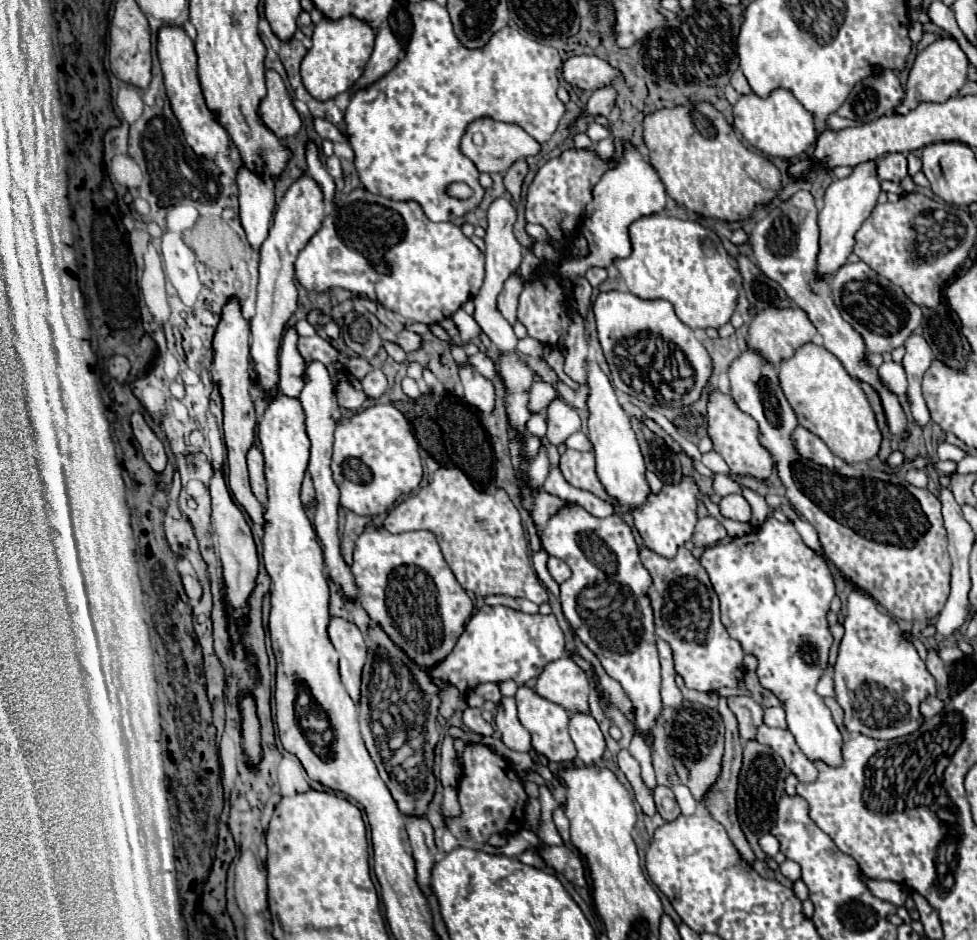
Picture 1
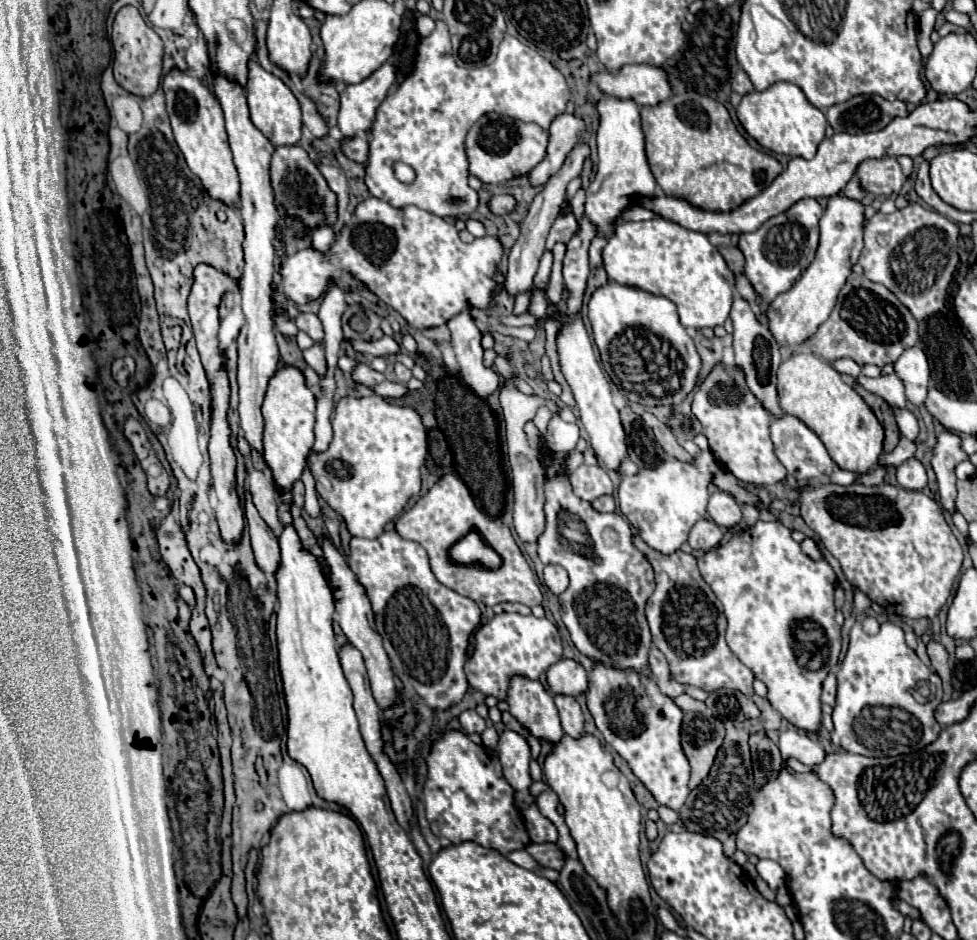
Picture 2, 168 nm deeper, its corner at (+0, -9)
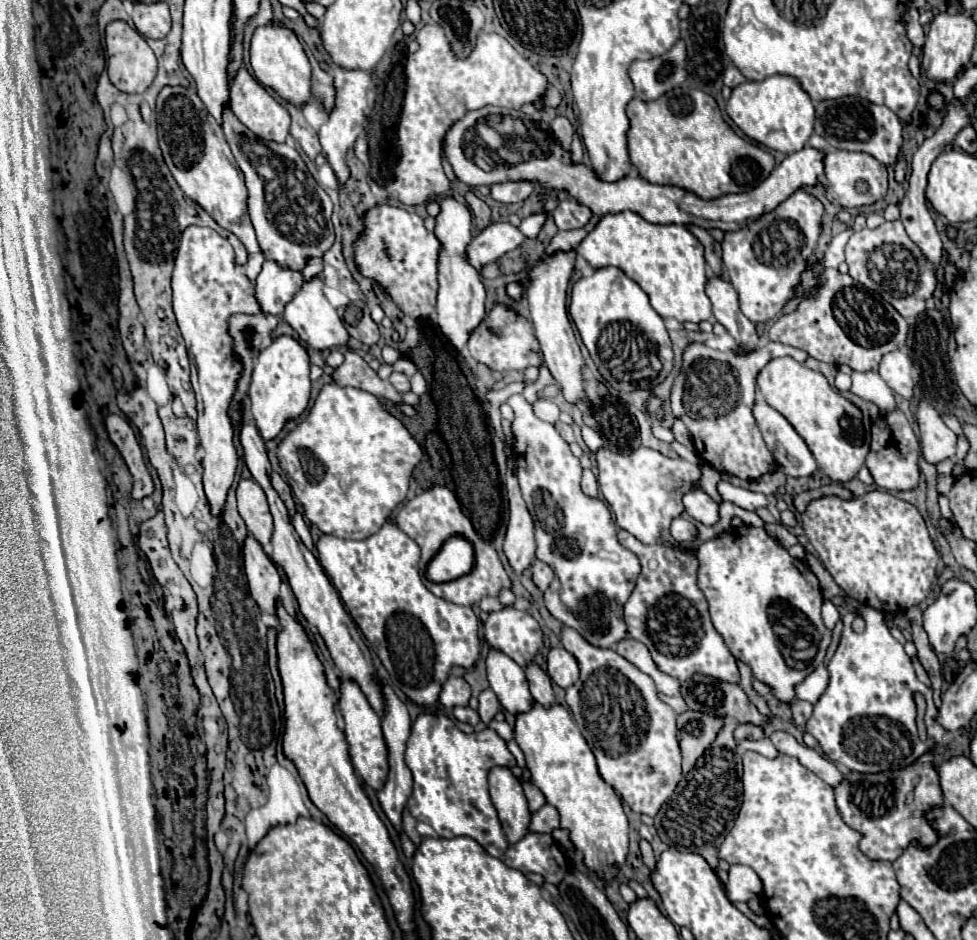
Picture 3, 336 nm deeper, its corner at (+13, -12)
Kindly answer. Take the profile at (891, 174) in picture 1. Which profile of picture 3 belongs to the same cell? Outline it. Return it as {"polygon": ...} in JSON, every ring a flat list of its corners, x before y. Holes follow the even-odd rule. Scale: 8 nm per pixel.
{"polygon":[[833,149,825,153,823,159,823,173,825,173,825,195,827,199,841,207,841,209,853,209,863,205,873,205,875,201,883,199,887,193,887,169,883,163,879,163,875,157,867,153,857,151,839,151]]}

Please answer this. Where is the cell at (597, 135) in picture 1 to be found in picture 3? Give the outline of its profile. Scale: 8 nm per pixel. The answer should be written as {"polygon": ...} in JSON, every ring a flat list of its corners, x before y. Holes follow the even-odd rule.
{"polygon":[[565,199,557,205,557,209,553,211,553,219,555,225,559,229,577,229,583,227,589,221,591,213,589,209,585,209,585,205,573,201,573,199]]}

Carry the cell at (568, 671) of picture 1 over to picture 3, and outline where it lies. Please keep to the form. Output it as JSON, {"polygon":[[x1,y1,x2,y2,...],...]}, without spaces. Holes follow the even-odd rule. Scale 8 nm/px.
{"polygon":[[563,647,551,649,547,655,547,675,563,689,573,685,579,677,577,659]]}

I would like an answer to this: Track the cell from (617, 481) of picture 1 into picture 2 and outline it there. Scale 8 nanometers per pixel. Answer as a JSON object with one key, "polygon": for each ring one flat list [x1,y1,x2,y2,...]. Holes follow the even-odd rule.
{"polygon":[[580,316,564,318,564,328,558,334,558,354,560,354,562,374,574,392,576,406,580,410,580,420,590,436,590,446,594,448,596,458,604,464,604,468,618,472,622,460,628,458,626,434,624,434,624,426,620,422,620,412,616,410,616,406,612,402,610,384,608,384,606,374,602,372,600,364,596,362,592,342,588,338,588,332,586,332]]}

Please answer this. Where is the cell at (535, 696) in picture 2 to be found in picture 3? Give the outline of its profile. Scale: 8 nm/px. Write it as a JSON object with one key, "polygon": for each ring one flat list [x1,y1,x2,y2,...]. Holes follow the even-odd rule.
{"polygon":[[491,649,487,655,487,679,499,703,513,715,529,711,531,693,523,669,505,653]]}

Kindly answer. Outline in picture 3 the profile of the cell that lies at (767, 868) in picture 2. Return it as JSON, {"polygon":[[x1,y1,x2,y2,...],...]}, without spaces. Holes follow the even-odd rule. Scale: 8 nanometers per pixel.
{"polygon":[[731,865,729,869,729,881,725,883,727,897,737,903,737,901,749,901,751,897,761,895,761,881,753,869,743,867,743,865]]}

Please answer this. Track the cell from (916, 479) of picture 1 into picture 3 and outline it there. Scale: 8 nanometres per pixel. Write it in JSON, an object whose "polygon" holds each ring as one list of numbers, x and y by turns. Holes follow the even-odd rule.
{"polygon":[[893,409,889,413,879,415,871,423,871,451,867,455,867,469,873,477,873,481,883,487,883,489,915,489,921,477,919,471,919,457,921,457,921,447,915,437,915,431,911,429,907,417,903,415,901,409]]}

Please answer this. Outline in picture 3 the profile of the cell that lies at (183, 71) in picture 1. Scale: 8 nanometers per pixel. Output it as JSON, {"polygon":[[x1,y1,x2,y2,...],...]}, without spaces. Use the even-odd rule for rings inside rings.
{"polygon":[[165,87,157,97,157,131,163,159,169,165,169,171,173,173,173,179,177,181,181,191,199,207,203,207,221,227,237,235,247,247,249,261,245,267,245,275,255,283,265,257,251,225,245,177,237,167,235,157,231,155,221,125,217,125,205,105,201,105,201,99,193,89]]}

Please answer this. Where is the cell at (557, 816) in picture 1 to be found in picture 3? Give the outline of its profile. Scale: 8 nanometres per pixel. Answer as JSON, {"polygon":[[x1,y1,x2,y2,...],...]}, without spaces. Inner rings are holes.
{"polygon":[[523,783,523,793,527,797,527,803,529,803,529,811,535,813,543,803,545,803,545,795,533,785,533,783]]}

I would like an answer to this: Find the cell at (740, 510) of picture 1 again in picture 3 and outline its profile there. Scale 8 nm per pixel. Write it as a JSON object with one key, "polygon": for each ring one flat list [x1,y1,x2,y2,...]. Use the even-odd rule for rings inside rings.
{"polygon":[[691,489,683,495,685,513,703,525,715,525,719,521,719,505,703,491]]}

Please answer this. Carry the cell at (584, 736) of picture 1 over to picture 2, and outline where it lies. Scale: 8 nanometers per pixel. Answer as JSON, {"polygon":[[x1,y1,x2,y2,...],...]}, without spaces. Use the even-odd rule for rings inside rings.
{"polygon":[[556,696,554,702,560,712,564,734,568,734,570,738,582,738,584,736,584,716,580,710,580,704,570,696]]}

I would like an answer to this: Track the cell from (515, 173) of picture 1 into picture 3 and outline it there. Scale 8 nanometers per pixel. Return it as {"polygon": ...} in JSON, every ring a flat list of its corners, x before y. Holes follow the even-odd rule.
{"polygon":[[467,193,465,195,465,199,467,199,467,205,469,205,469,209,471,209,471,213,473,213,473,217,475,217,475,229,477,231,481,231,481,229,485,229,489,223,491,223,491,209,487,207,487,203,483,201,483,199,479,199,475,193]]}

